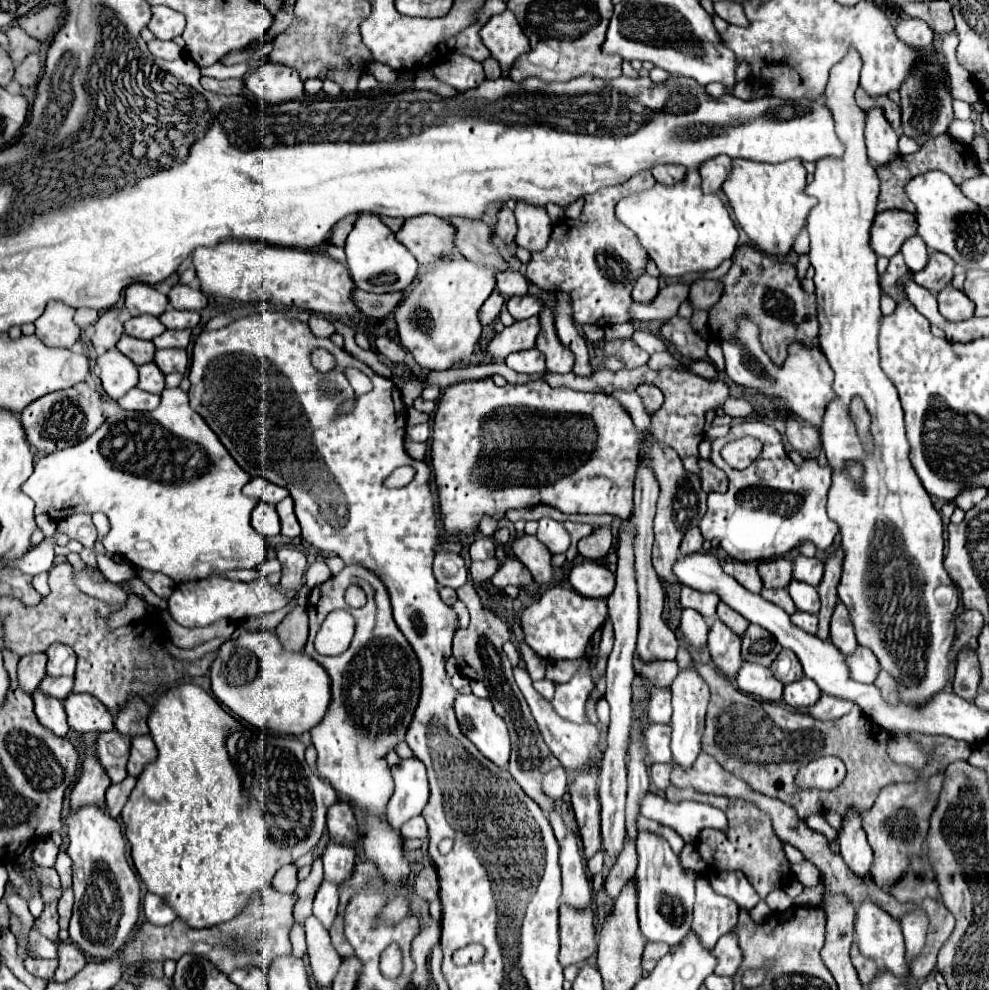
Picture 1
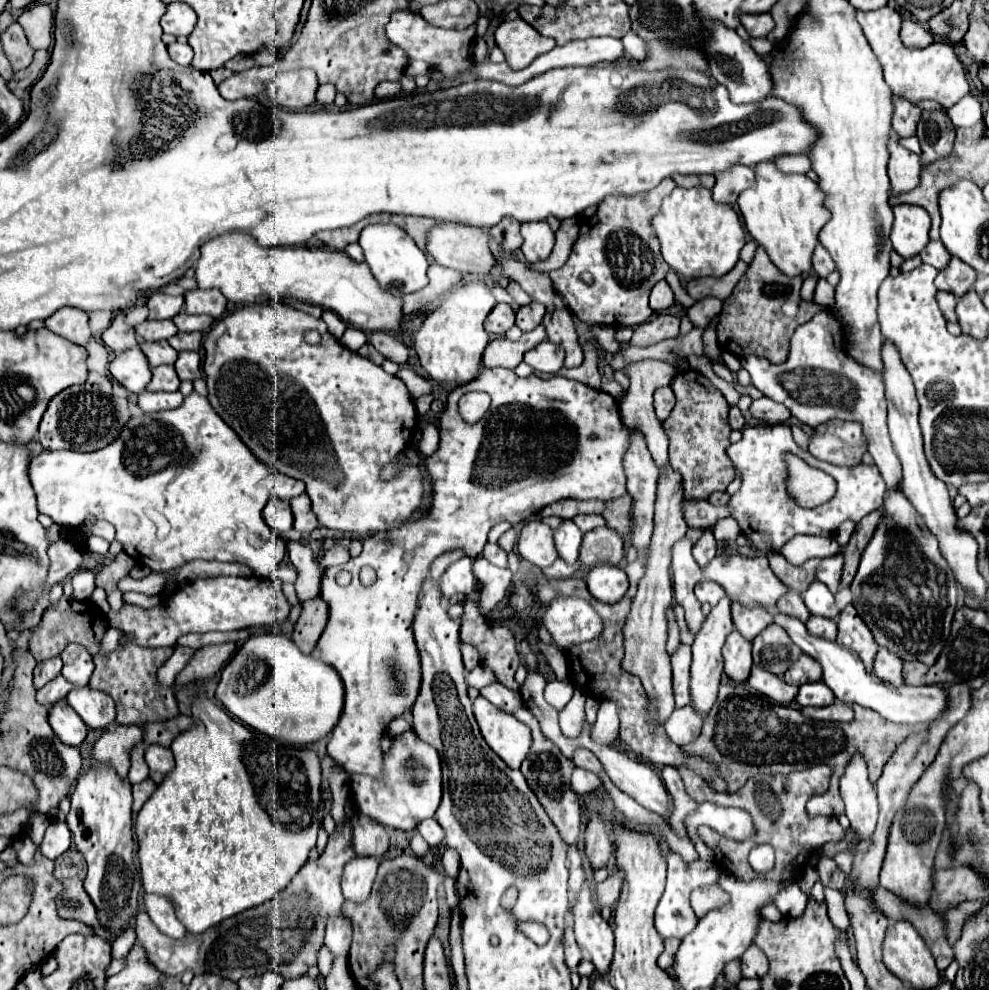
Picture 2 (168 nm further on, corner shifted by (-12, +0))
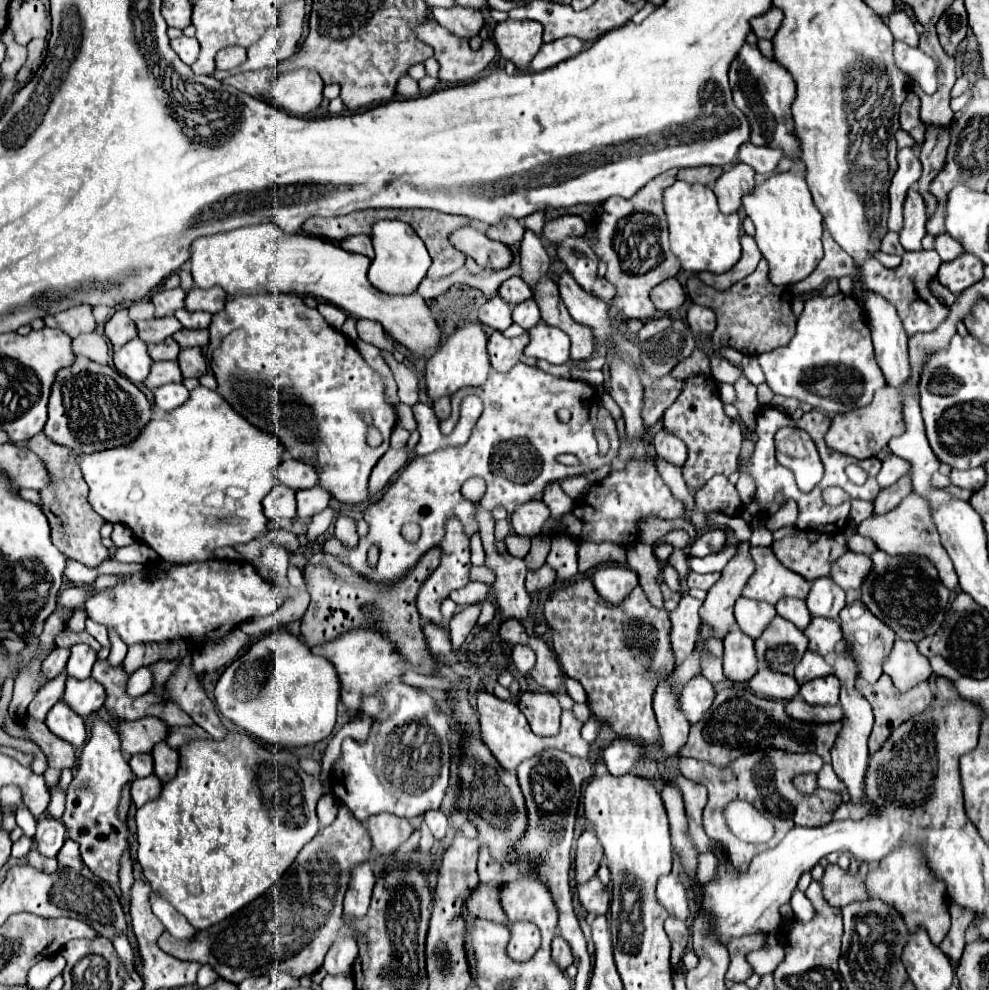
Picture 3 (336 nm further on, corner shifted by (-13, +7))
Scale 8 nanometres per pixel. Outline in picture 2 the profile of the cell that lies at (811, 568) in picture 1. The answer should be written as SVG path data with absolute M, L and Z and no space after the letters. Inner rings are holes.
M832 555L832 557L826 557L822 559L822 563L818 565L818 571L816 571L816 579L822 581L832 593L838 591L840 587L840 577L842 577L842 557L840 555Z

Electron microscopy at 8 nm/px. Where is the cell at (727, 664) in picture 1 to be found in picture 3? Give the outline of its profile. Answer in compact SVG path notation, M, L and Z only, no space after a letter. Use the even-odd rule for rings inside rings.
M731 630L725 640L723 670L731 682L747 682L757 672L754 641L741 630Z

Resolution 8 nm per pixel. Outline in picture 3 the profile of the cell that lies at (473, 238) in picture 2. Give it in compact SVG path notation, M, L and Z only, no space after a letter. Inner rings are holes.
M463 226L451 234L451 244L465 256L471 256L483 268L507 268L513 262L511 250L495 240L489 240L485 232L475 226Z

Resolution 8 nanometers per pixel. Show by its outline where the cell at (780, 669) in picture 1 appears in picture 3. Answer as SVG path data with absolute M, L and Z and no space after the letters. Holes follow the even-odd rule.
M807 650L799 662L799 666L795 666L795 680L799 680L799 684L809 682L813 678L819 676L829 676L833 672L833 668L825 662L823 656Z

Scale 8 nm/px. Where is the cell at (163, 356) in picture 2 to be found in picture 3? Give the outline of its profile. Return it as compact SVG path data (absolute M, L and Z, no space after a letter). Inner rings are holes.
M167 338L159 344L151 344L149 346L149 356L153 360L177 360L177 354L179 354L179 344L173 340L173 338Z

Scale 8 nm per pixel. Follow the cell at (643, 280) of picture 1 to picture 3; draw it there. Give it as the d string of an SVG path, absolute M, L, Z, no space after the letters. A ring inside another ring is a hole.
M667 278L651 290L651 300L657 310L669 312L679 308L685 302L685 292L675 278Z

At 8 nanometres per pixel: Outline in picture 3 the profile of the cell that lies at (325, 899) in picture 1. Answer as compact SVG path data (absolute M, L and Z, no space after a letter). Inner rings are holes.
M337 938L327 952L323 968L329 974L351 974L351 966L357 958L357 942L355 938Z

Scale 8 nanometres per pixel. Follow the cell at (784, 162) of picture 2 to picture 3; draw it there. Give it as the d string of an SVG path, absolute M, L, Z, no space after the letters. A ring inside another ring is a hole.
M751 142L743 144L739 152L739 160L751 164L757 170L757 174L763 174L763 176L771 176L783 156L785 156L783 150L775 150L769 146L755 146Z

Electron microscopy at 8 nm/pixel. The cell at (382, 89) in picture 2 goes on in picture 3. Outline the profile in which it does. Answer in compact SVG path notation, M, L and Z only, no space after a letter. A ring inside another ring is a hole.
M403 76L397 82L397 96L399 98L415 98L419 94L419 86L417 80L413 80L411 76Z

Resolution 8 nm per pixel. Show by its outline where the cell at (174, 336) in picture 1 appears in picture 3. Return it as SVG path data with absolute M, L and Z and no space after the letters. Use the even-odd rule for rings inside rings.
M179 330L173 334L175 342L181 348L189 348L189 346L207 346L209 344L209 330Z

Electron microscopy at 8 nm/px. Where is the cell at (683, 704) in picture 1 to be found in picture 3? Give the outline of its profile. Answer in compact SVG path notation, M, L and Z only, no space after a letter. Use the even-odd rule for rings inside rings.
M741 542L737 556L725 566L719 582L707 592L707 598L699 610L701 624L711 628L711 636L715 640L723 640L735 624L733 606L753 570L755 566L749 556L749 542Z

